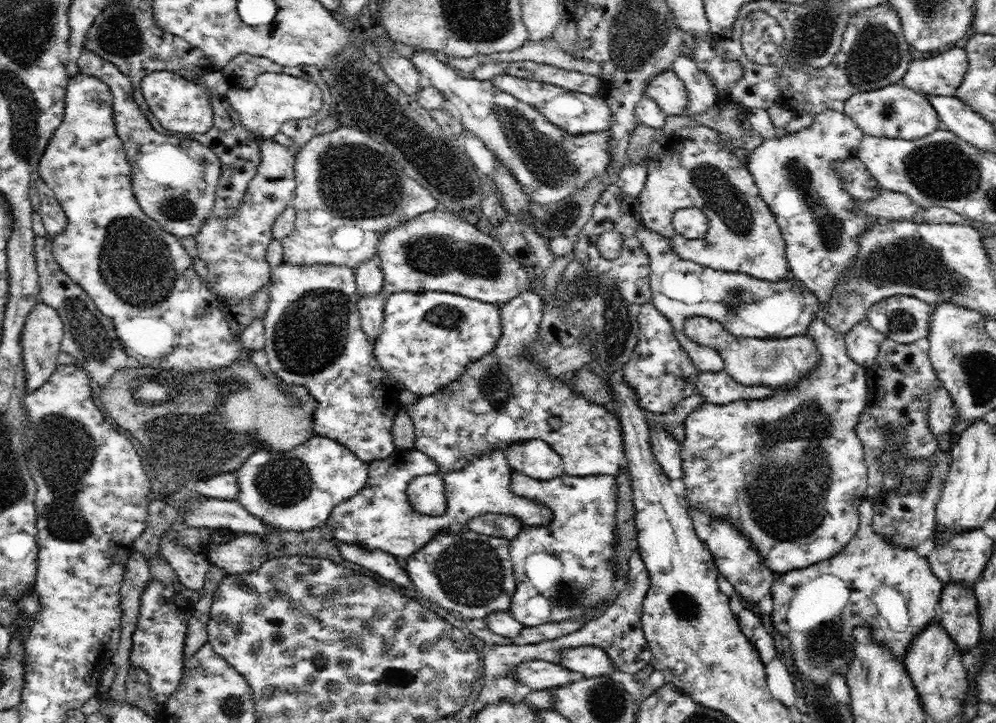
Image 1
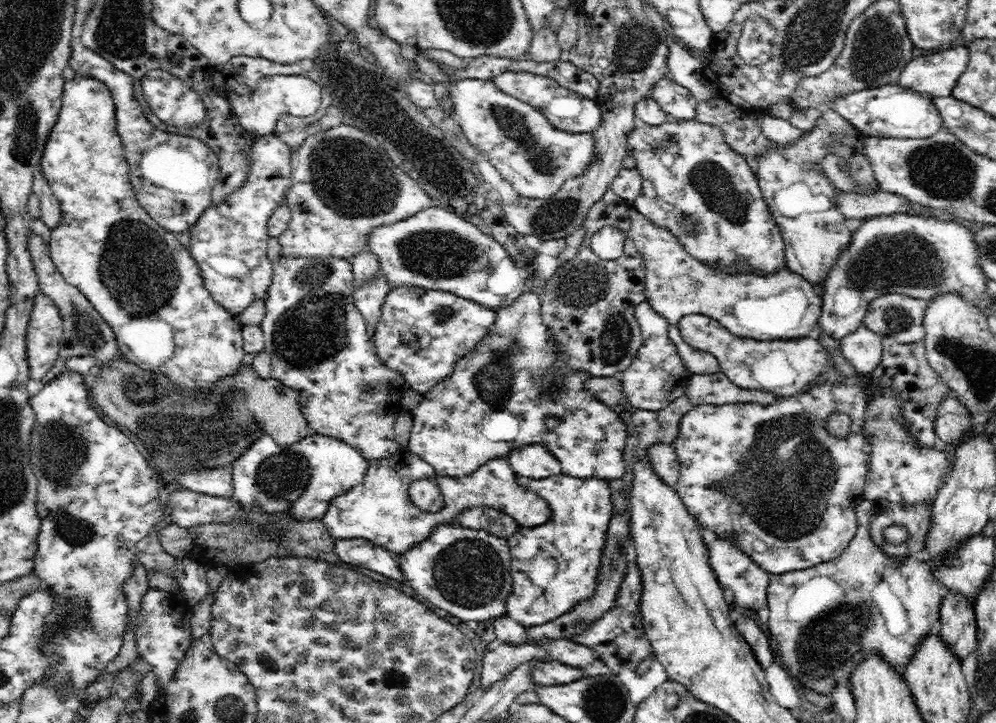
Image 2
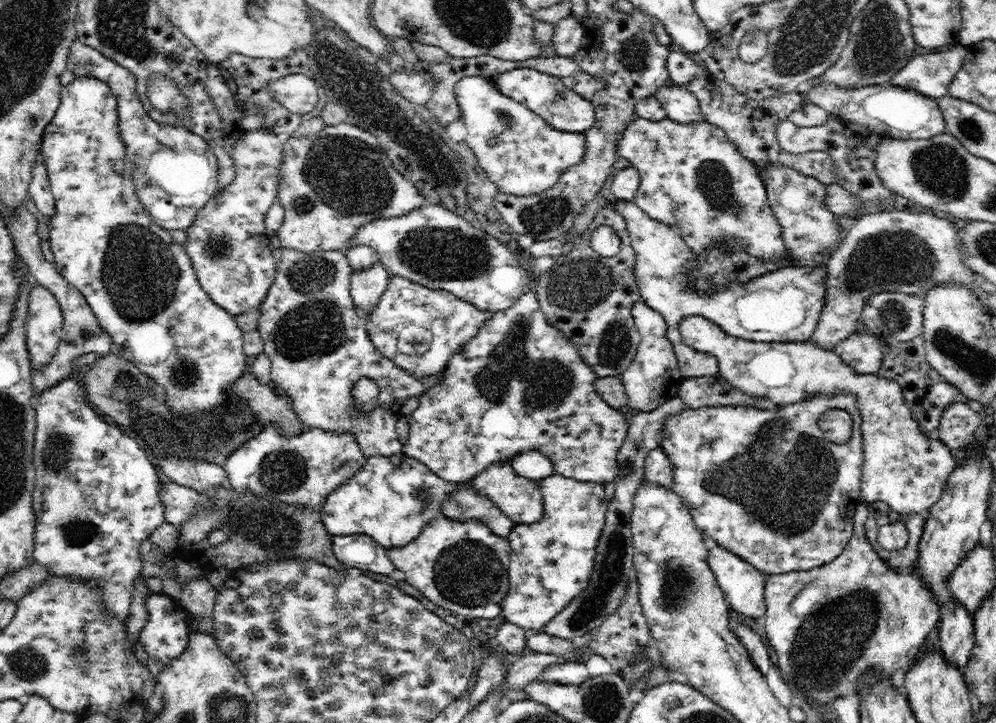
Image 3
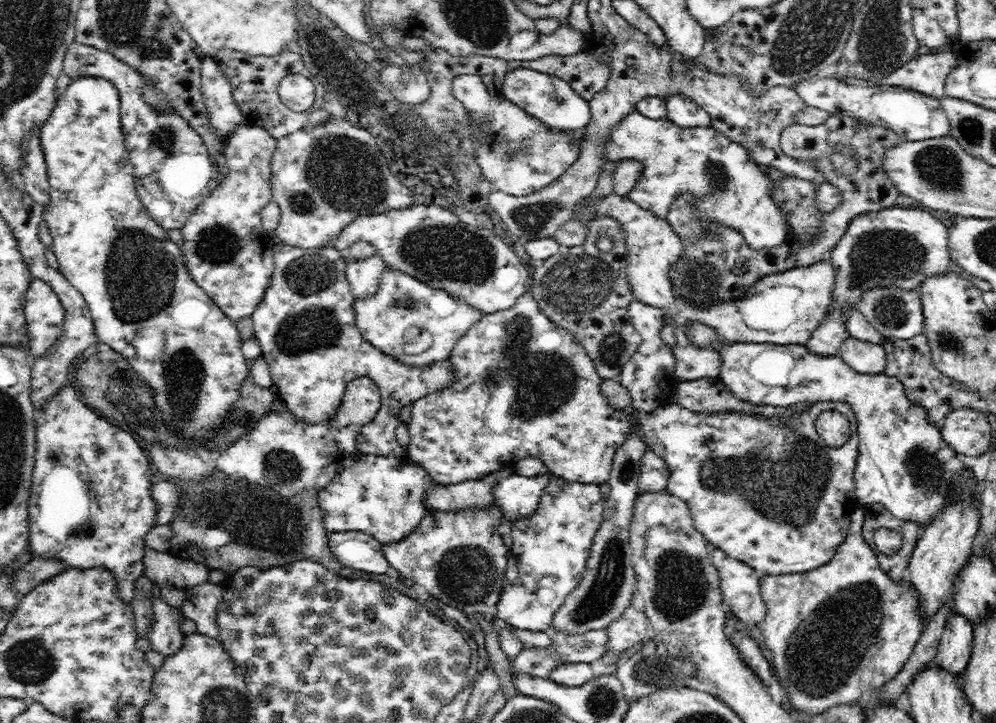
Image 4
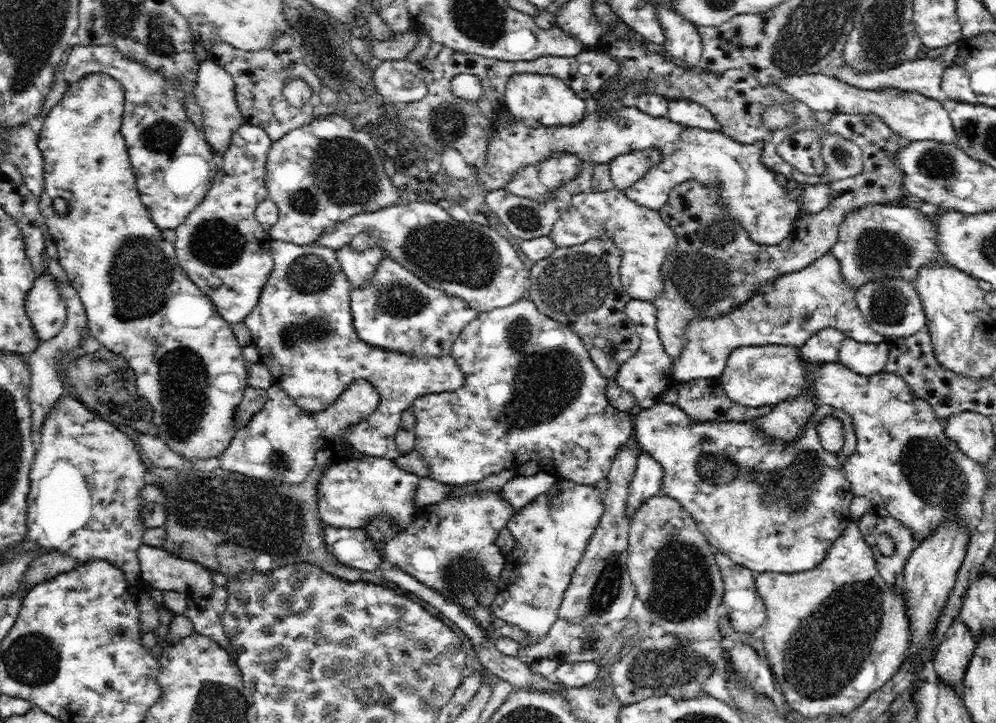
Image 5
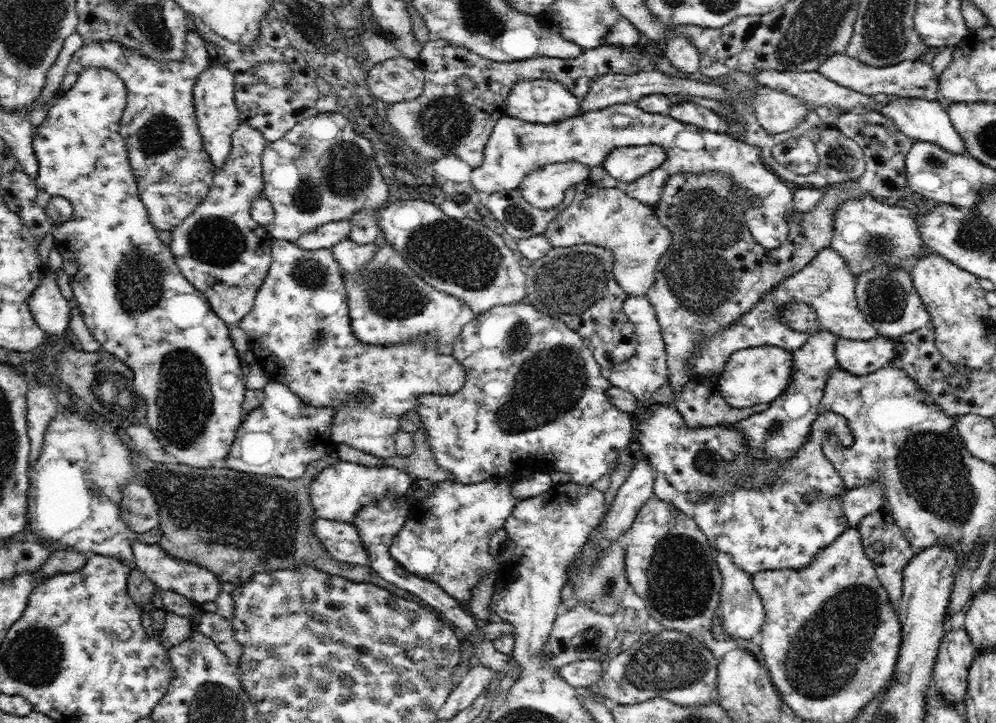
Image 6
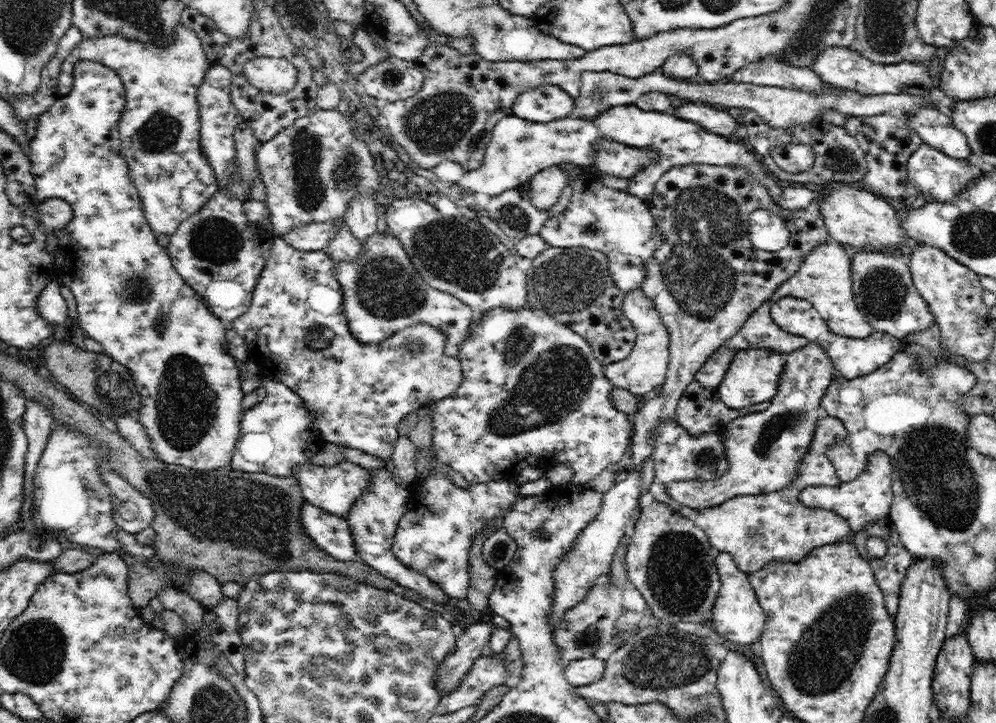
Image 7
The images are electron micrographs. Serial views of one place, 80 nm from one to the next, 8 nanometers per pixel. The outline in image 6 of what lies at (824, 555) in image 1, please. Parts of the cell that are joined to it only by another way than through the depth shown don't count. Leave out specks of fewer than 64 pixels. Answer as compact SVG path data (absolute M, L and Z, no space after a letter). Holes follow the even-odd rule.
M654 403L654 406L649 408L649 415L640 424L635 424L635 440L640 444L643 456L650 461L656 471L654 496L692 517L712 546L718 552L730 555L742 570L753 575L756 572L778 568L806 568L808 564L812 564L818 552L833 544L838 536L851 527L846 513L842 510L842 499L838 499L847 486L836 467L823 453L822 446L826 433L834 433L844 446L850 446L854 442L854 435L844 416L821 408L813 422L808 441L802 444L794 457L785 463L778 461L756 463L744 453L742 431L738 431L736 427L692 428L684 423L684 417L675 406ZM748 474L755 476L765 474L767 481L763 487L757 489L738 488L736 485L738 480ZM810 492L819 492L825 494L825 497L822 495L813 501L806 501L804 496Z

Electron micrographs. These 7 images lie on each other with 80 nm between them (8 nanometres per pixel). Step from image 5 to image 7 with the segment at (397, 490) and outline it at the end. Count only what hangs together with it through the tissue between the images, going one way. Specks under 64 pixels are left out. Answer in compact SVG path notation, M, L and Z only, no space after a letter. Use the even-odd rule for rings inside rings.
M346 460L340 464L322 466L306 462L302 466L294 466L290 469L292 469L292 476L298 479L298 485L302 489L305 500L321 508L323 512L342 518L346 518L352 504L362 496L362 492L366 492L366 486L370 480L370 469Z

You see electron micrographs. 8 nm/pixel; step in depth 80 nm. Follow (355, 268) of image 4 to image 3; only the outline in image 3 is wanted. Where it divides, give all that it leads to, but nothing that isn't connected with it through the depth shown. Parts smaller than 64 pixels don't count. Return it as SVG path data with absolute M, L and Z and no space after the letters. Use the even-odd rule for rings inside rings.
M378 262L364 270L353 270L350 293L358 311L370 312L377 308L382 294L387 290L391 276Z

